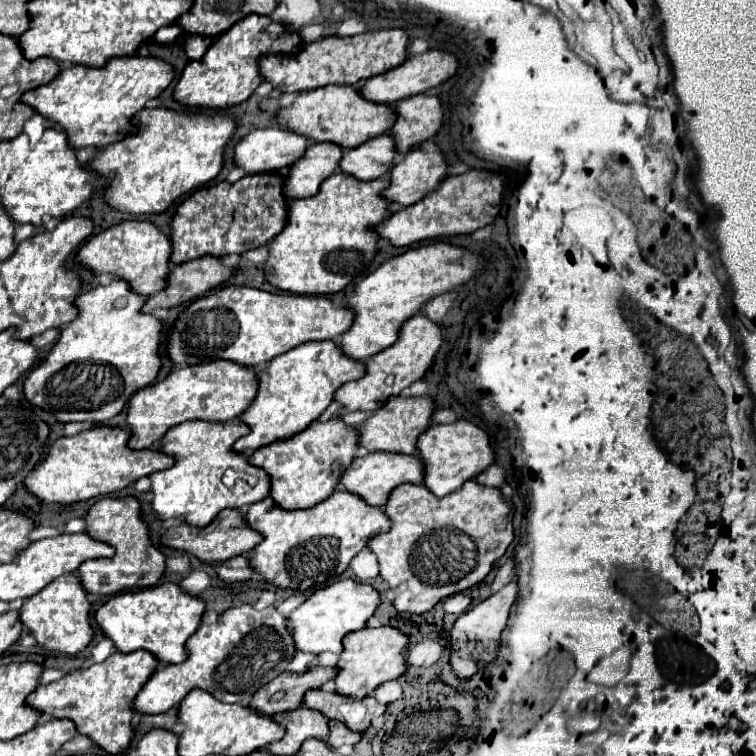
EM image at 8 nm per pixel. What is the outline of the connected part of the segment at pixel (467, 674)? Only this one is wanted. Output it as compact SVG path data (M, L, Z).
M510 582L506 588L502 588L498 594L492 594L488 600L482 604L474 606L470 612L462 614L452 632L450 632L450 666L452 672L460 680L472 678L480 668L490 664L496 658L496 650L500 646L500 634L506 628L510 606L516 600L516 582Z

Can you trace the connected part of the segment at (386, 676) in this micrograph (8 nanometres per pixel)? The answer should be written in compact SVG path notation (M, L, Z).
M380 626L380 628L362 628L358 632L350 632L344 638L344 650L340 654L340 660L336 664L338 674L334 676L336 694L350 696L350 698L364 698L372 690L378 688L378 684L396 680L404 674L406 662L402 658L402 650L408 646L408 636L400 634L396 628Z

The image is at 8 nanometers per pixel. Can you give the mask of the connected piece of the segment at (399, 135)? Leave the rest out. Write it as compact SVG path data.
M410 96L394 106L394 126L390 136L398 154L406 154L414 144L430 140L442 126L442 106L436 96Z

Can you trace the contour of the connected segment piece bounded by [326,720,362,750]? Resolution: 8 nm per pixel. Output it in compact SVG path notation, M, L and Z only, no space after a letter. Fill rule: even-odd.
M332 720L332 722L330 722L330 736L328 736L326 744L328 744L332 750L336 750L338 746L344 746L344 744L356 744L360 738L362 738L360 732L346 730L346 726L344 726L342 722Z

